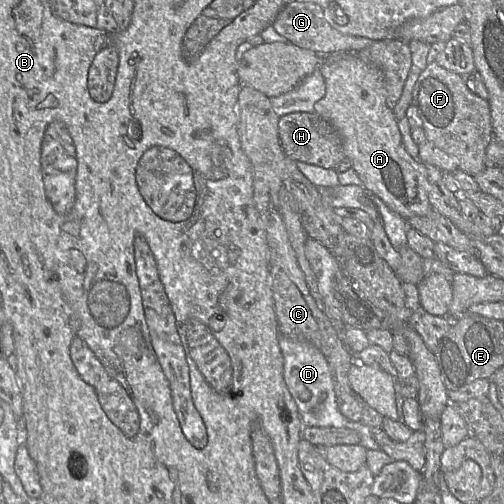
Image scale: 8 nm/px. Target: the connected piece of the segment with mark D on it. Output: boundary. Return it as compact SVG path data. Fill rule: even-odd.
M280 334L279 345L284 357L284 379L287 387L297 405L299 414L304 427L336 427L349 428L357 431L360 435L360 445L372 450L380 450L380 447L374 439L374 430L363 424L361 421L352 421L346 418L339 410L334 391L334 379L324 354L314 344L303 339L295 339ZM320 394L327 394L327 398L320 402Z

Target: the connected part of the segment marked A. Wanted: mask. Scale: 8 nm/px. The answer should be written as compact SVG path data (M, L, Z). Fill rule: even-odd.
M336 53L322 56L319 70L325 80L326 93L314 104L315 112L329 121L343 140L343 151L350 159L352 169L358 174L363 186L379 197L390 210L405 220L413 216L425 216L433 210L428 198L428 174L424 163L413 159L402 142L398 120L386 104L386 90L382 72L365 63L356 53Z

